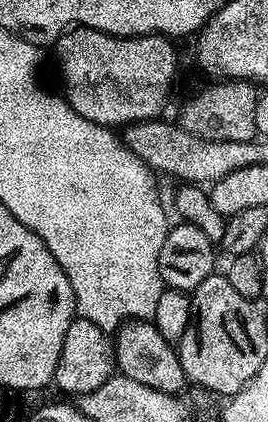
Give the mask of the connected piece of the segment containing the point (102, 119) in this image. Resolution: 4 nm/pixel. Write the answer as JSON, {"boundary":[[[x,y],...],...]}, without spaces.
{"boundary":[[[70,28],[55,43],[61,60],[61,81],[65,84],[63,96],[83,119],[106,127],[124,127],[160,118],[177,77],[177,53],[173,45],[164,35],[116,37],[98,29]]]}

